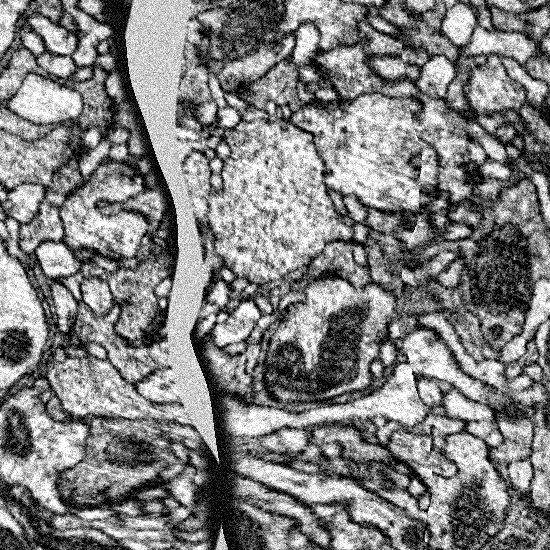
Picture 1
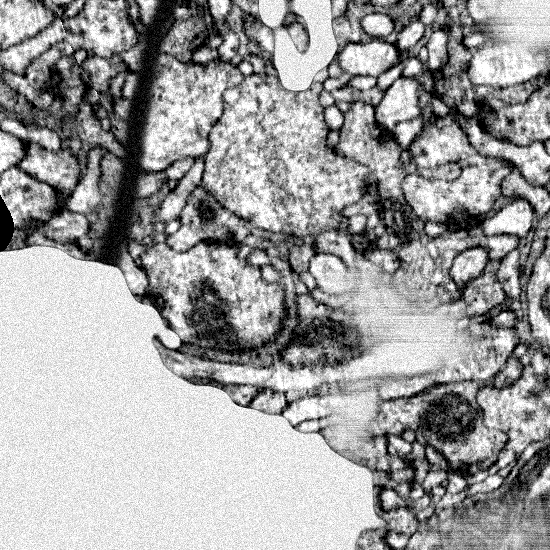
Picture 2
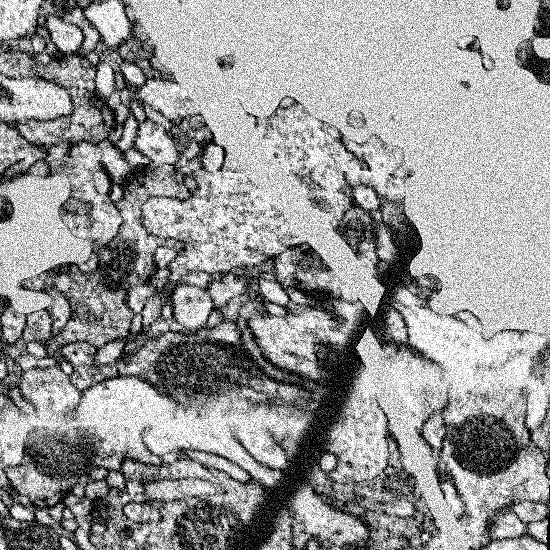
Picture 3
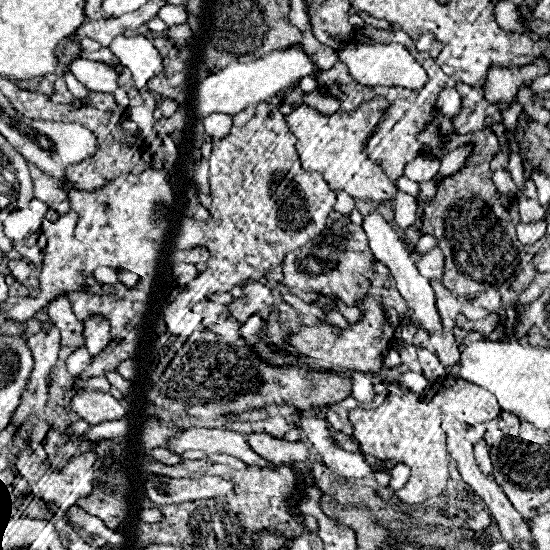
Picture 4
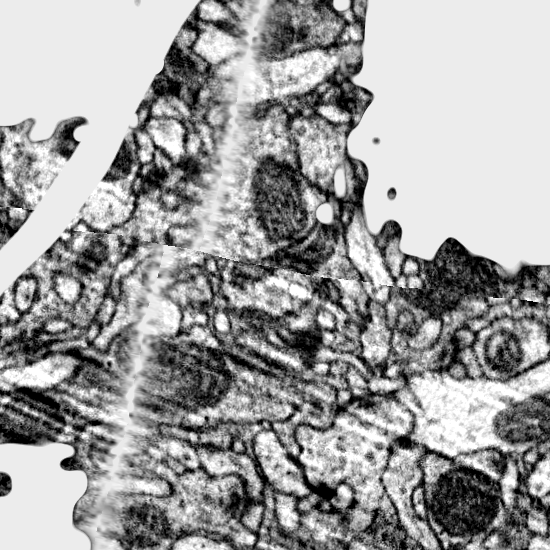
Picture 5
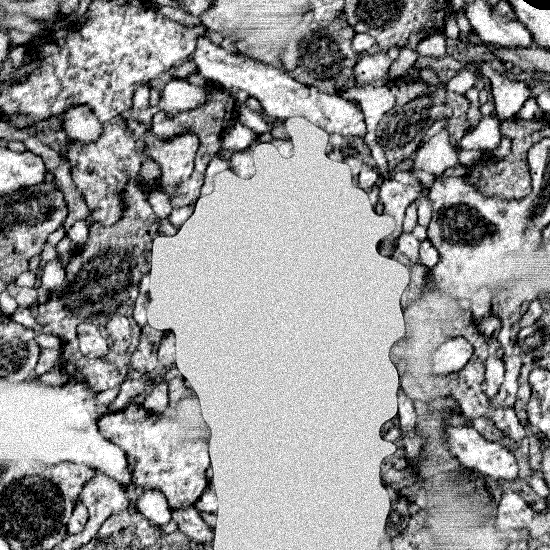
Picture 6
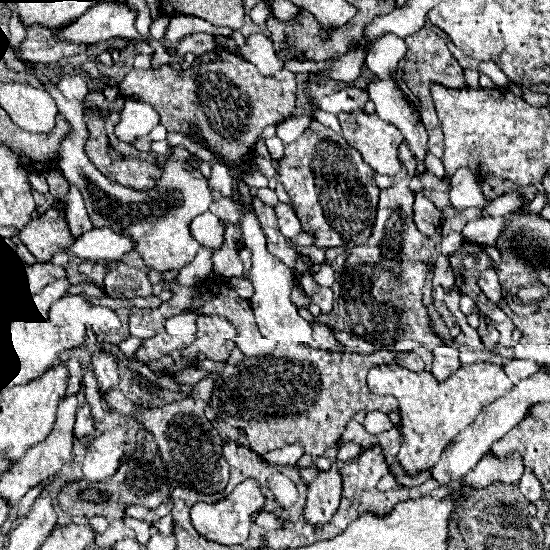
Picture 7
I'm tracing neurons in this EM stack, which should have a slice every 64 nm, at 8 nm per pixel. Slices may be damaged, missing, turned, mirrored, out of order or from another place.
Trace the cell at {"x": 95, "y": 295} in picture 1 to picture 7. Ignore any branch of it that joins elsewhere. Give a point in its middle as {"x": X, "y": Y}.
{"x": 104, "y": 370}

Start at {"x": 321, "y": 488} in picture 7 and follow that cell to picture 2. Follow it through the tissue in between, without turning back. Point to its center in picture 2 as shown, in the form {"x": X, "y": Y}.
{"x": 269, "y": 405}

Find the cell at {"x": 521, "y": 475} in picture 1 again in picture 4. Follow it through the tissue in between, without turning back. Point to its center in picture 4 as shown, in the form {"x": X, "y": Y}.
{"x": 482, "y": 452}

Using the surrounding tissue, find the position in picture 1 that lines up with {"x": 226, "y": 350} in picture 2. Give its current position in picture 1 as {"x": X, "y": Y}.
{"x": 328, "y": 391}

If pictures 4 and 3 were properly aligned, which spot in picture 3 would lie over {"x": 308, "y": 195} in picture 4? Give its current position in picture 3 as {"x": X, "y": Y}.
{"x": 327, "y": 181}

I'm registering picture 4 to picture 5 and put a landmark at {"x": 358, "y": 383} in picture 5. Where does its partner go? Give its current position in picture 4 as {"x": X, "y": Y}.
{"x": 430, "y": 366}

